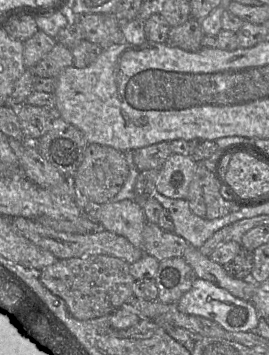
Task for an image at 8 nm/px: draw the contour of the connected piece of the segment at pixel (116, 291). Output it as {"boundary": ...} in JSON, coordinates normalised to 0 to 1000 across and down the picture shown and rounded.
{"boundary":[[[335,718],[216,730],[164,752],[149,789],[193,825],[227,837],[268,887],[290,899],[342,899],[405,887],[476,856],[498,837],[502,786],[483,772],[468,735],[401,718]]]}

